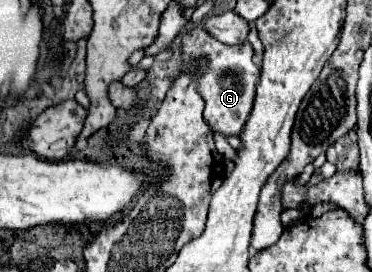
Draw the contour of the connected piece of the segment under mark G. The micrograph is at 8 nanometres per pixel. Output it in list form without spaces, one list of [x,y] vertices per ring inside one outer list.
[[[204,27],[194,29],[192,33],[184,35],[184,63],[196,57],[206,55],[210,59],[210,69],[202,75],[200,81],[200,93],[206,101],[204,107],[204,121],[210,125],[212,131],[218,131],[226,137],[240,135],[242,127],[250,115],[252,103],[254,103],[254,91],[260,77],[260,69],[252,63],[252,47],[250,43],[244,45],[224,45],[210,37],[210,33],[204,31]]]

